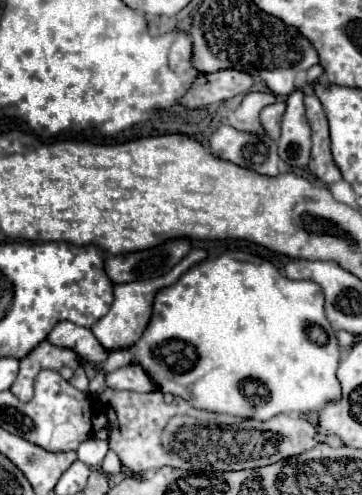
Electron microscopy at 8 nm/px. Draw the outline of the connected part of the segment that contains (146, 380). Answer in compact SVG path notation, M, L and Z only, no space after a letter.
M124 365L106 375L106 383L112 389L130 389L138 393L154 393L158 391L150 375L140 365Z

